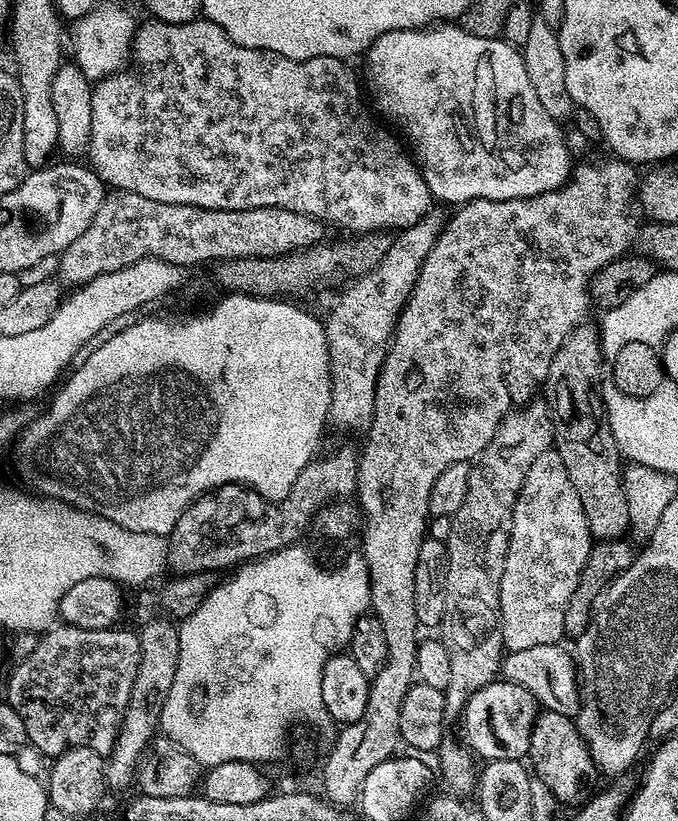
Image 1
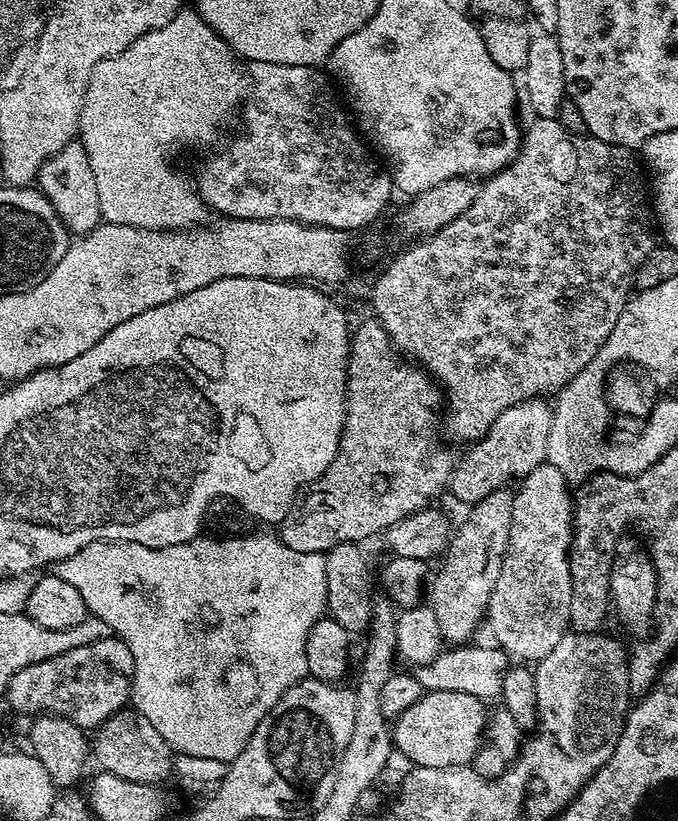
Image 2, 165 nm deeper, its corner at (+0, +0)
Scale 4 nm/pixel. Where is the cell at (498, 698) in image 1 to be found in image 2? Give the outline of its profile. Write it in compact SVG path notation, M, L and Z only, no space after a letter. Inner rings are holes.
M454 690L425 691L421 700L391 721L392 743L395 751L409 760L409 765L418 768L468 766L485 743L489 715L485 701L474 698L474 694L458 694Z

